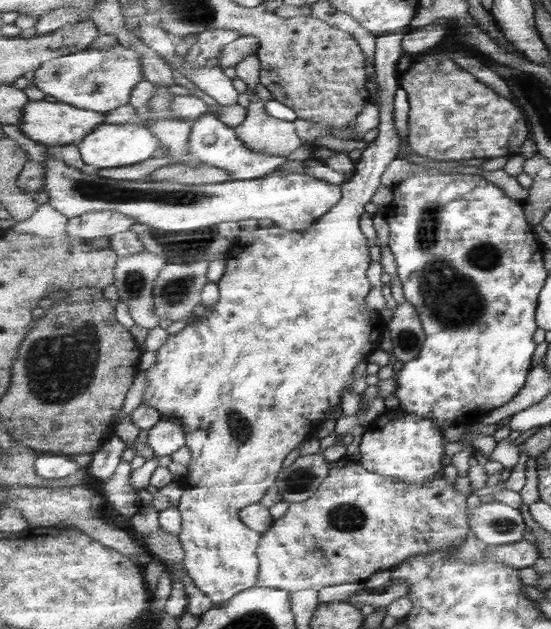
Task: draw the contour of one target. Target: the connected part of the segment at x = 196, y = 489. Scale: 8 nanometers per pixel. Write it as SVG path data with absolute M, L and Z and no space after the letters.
M407 27L394 34L379 36L375 65L377 66L377 79L379 86L381 86L377 102L381 106L382 124L379 127L379 137L369 143L363 151L362 158L358 160L356 174L347 183L343 184L342 200L332 211L319 219L314 226L307 228L306 232L294 232L280 226L273 226L272 228L258 227L254 231L242 231L240 240L229 253L230 262L226 275L219 283L222 293L221 301L216 306L209 308L209 311L204 317L201 317L197 325L188 325L178 334L170 335L167 342L158 350L158 361L154 367L147 370L146 375L149 386L144 392L143 403L157 408L168 417L180 418L183 421L182 425L188 431L187 444L191 449L192 459L189 471L183 480L186 493L181 498L178 506L183 514L184 521L184 530L182 530L180 538L184 548L187 550L185 570L197 587L212 599L213 603L216 603L218 607L226 605L237 594L256 587L259 583L259 576L261 576L261 558L257 552L261 548L263 533L249 528L241 519L241 513L254 504L262 503L262 500L266 498L266 494L277 485L288 454L292 450L296 450L305 440L314 437L324 421L332 419L328 418L328 410L336 408L336 406L343 408L341 396L346 389L354 389L364 395L364 392L370 388L368 382L366 382L366 376L362 378L355 376L355 370L359 364L368 360L371 354L374 355L380 351L380 340L382 340L384 329L389 328L389 322L380 316L378 312L368 308L368 294L372 292L372 284L370 284L370 278L368 278L368 268L372 264L372 254L370 254L370 244L368 244L370 238L362 232L360 220L362 220L362 214L366 212L366 206L373 202L373 198L381 189L383 185L382 177L388 170L388 166L399 158L401 152L402 134L398 130L398 126L396 126L396 111L397 94L403 87L401 85L403 73L398 69L398 64L406 56L402 42L410 32L412 32L412 28Z

